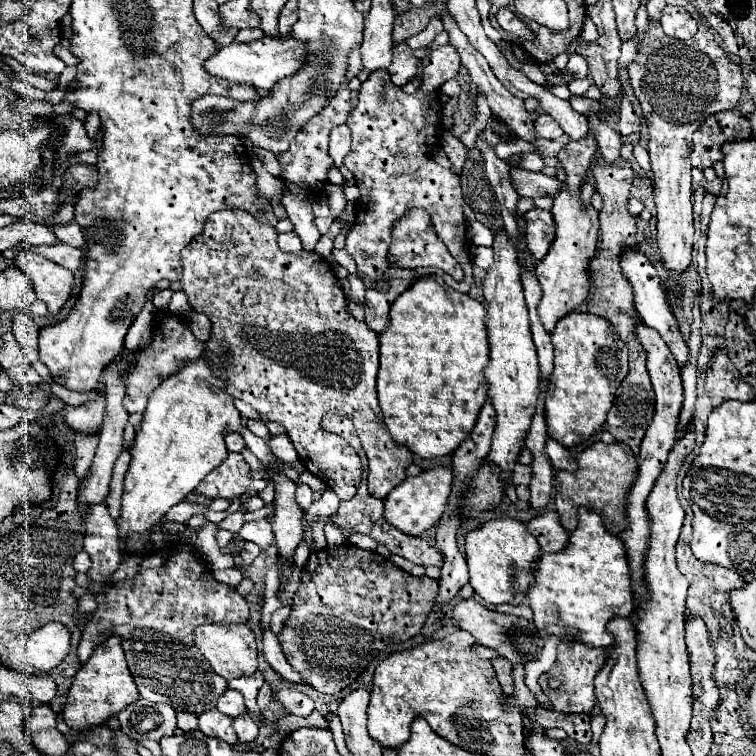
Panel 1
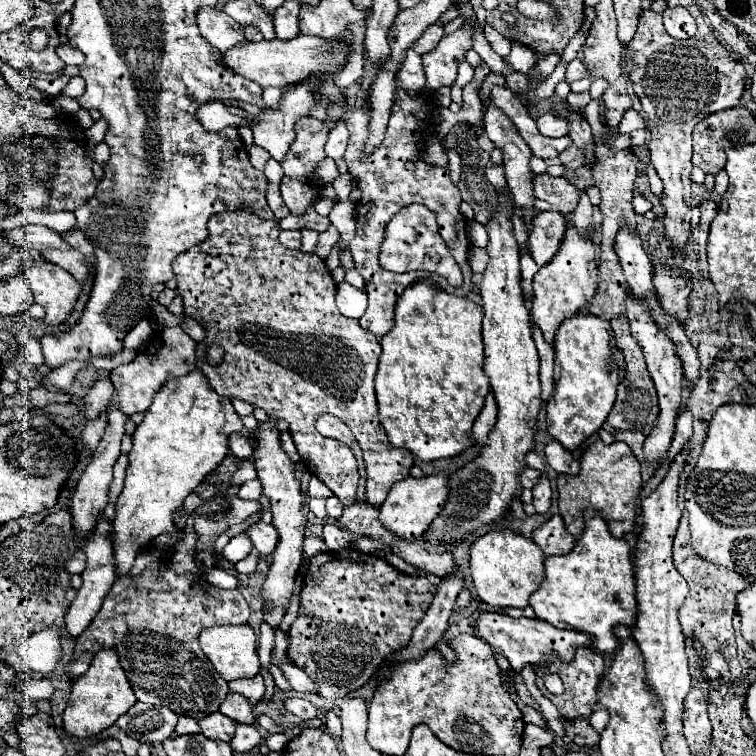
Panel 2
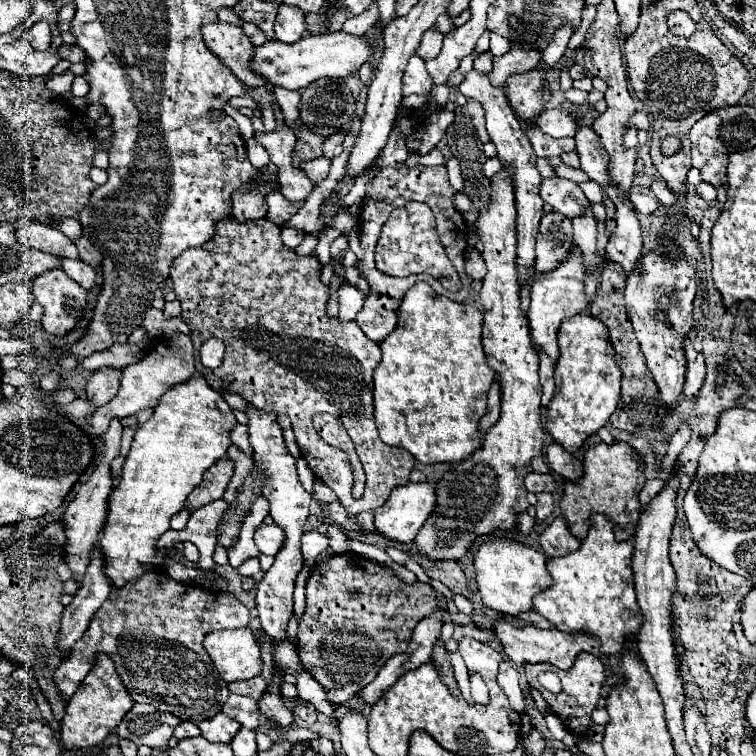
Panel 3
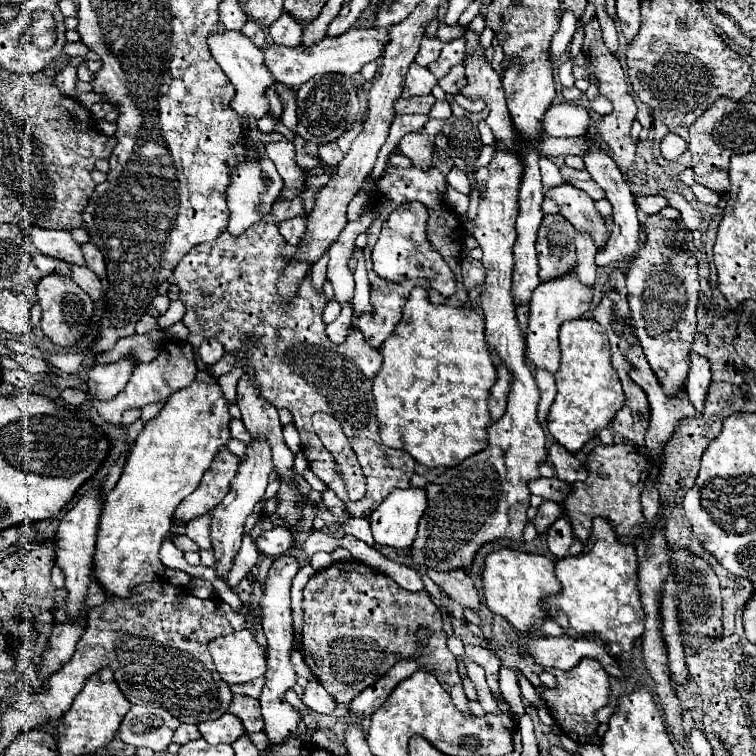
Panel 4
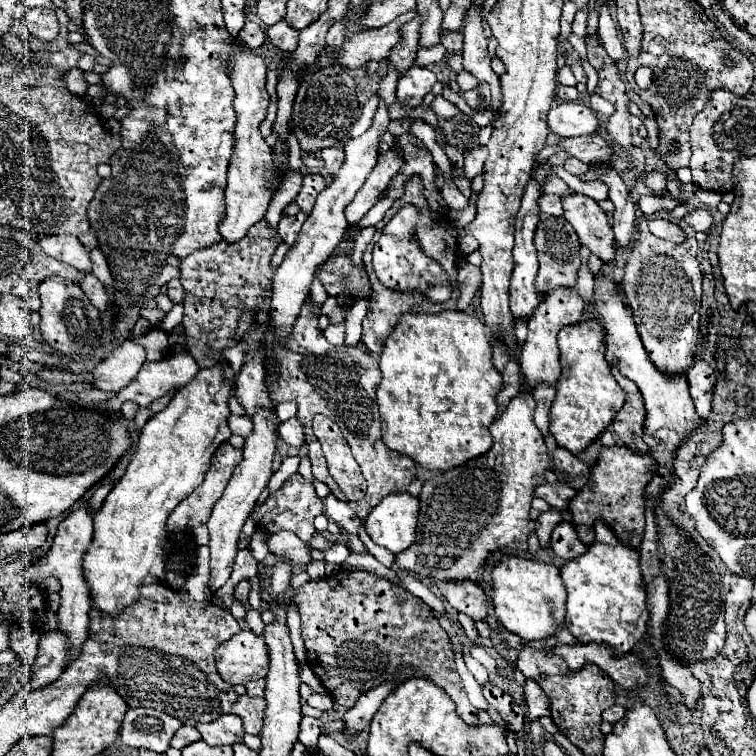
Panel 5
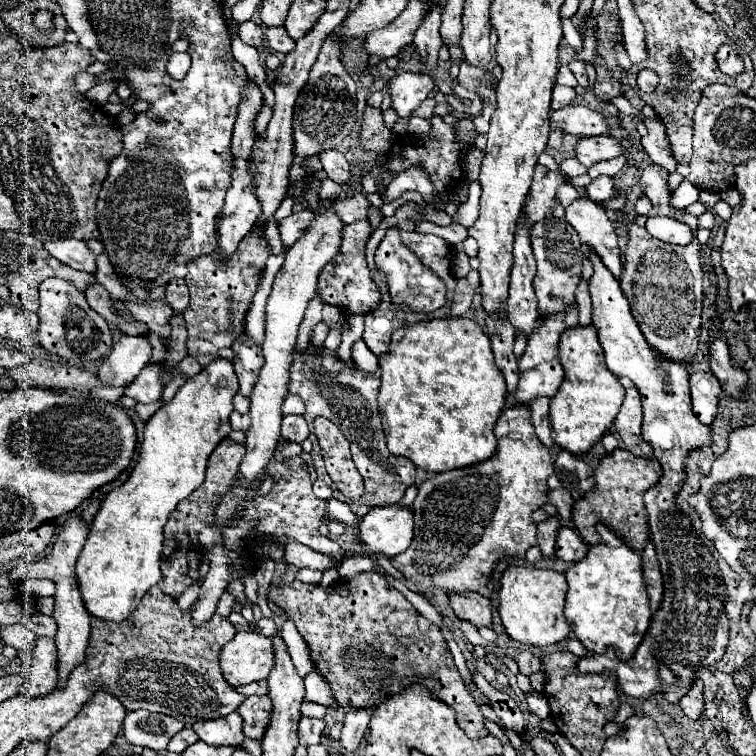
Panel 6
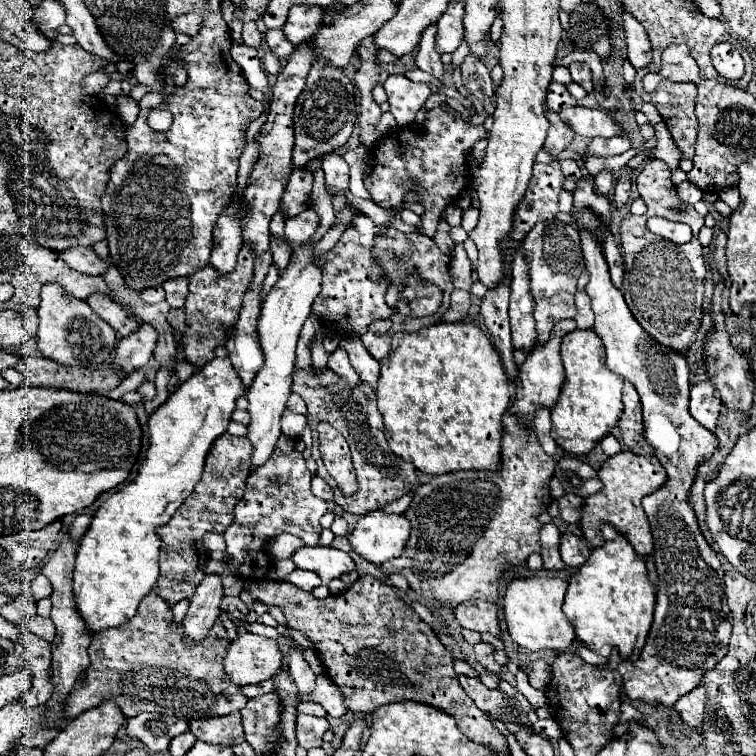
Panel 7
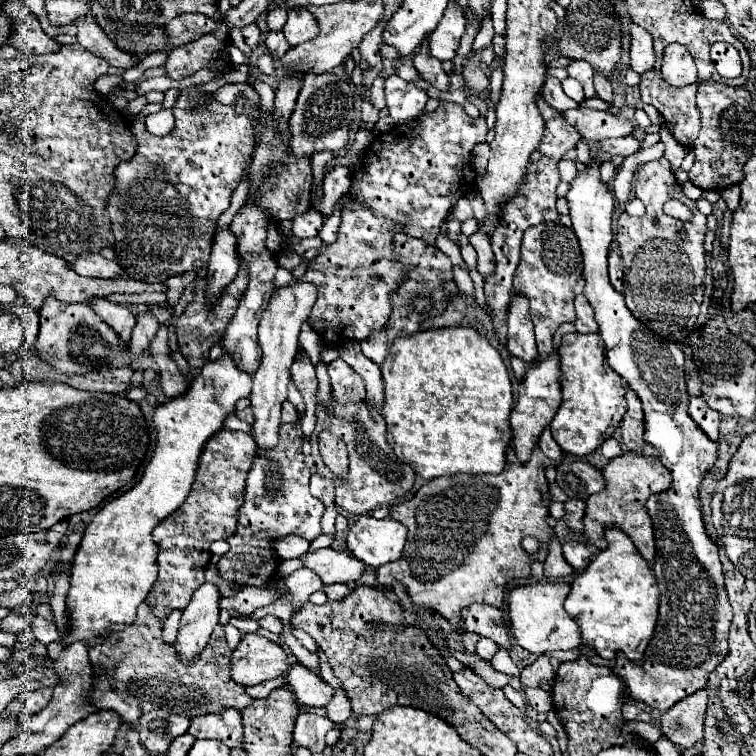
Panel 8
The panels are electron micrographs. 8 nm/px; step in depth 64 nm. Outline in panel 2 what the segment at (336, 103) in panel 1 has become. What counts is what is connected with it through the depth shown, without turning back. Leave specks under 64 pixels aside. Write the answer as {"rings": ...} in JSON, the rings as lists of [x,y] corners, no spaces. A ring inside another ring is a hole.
{"rings":[[[358,48],[358,50],[352,50],[354,54],[350,56],[350,64],[346,64],[344,68],[342,68],[342,72],[338,72],[336,76],[334,76],[334,82],[338,84],[338,86],[348,86],[348,84],[352,84],[354,80],[358,80],[360,76],[362,76],[362,72],[364,72],[364,48]],[[302,118],[296,124],[296,140],[290,146],[286,160],[282,162],[284,174],[292,178],[312,178],[314,168],[326,158],[324,144],[334,122],[320,122],[314,118]]]}

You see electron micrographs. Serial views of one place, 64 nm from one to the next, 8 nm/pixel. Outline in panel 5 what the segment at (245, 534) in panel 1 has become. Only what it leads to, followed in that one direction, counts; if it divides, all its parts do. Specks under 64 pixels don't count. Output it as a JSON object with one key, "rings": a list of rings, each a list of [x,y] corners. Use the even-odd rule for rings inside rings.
{"rings":[[[276,532],[276,534],[270,534],[268,548],[270,548],[272,554],[282,556],[282,558],[288,558],[292,564],[306,566],[306,564],[312,562],[312,556],[310,556],[312,550],[310,550],[310,546],[304,544],[292,532]]]}

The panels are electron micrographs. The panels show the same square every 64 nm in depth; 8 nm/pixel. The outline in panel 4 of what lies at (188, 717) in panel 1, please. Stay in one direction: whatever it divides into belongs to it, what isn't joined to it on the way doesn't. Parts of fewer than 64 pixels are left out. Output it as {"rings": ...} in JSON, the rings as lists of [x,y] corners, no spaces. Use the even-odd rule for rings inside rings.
{"rings":[[[180,724],[178,730],[174,732],[174,742],[178,746],[182,746],[186,742],[192,742],[196,738],[200,738],[200,732],[198,732],[198,728],[194,724]]]}

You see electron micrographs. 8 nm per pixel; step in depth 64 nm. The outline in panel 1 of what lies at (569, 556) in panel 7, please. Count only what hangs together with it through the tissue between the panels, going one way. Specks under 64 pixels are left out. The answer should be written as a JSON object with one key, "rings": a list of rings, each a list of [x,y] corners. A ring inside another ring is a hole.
{"rings":[[[554,510],[536,516],[528,524],[528,532],[538,540],[542,552],[562,552],[562,548],[568,544],[570,538],[570,534],[562,528],[558,514]]]}

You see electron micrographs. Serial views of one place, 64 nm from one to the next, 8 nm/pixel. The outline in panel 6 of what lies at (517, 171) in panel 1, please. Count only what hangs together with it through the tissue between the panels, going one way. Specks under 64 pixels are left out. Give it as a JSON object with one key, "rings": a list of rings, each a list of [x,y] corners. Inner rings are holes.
{"rings":[[[578,198],[566,208],[566,220],[578,232],[582,244],[596,250],[606,268],[616,280],[622,278],[622,260],[618,248],[618,236],[604,208],[590,198]]]}

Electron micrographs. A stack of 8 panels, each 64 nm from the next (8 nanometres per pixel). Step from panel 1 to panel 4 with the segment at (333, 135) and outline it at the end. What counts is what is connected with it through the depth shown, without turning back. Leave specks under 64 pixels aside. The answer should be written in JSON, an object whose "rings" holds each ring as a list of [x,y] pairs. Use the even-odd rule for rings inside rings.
{"rings":[[[330,142],[330,144],[320,146],[318,158],[320,158],[326,166],[338,166],[338,162],[344,158],[344,154],[340,152],[340,148],[338,148],[336,142]]]}

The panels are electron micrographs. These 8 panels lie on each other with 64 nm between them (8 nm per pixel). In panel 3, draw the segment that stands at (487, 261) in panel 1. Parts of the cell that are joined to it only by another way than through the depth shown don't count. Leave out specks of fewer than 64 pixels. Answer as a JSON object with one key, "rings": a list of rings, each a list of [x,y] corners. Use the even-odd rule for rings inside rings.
{"rings":[[[476,250],[466,254],[466,276],[470,280],[482,280],[486,276],[486,264],[484,264],[480,252],[476,252]]]}

